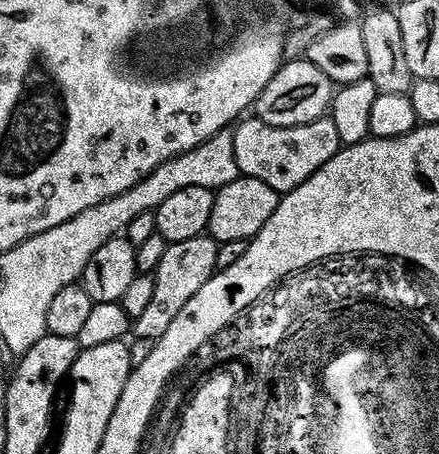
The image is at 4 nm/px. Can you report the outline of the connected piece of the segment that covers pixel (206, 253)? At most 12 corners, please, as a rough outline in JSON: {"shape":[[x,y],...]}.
{"shape":[[208,234],[166,243],[155,290],[132,317],[156,341],[218,271]]}

